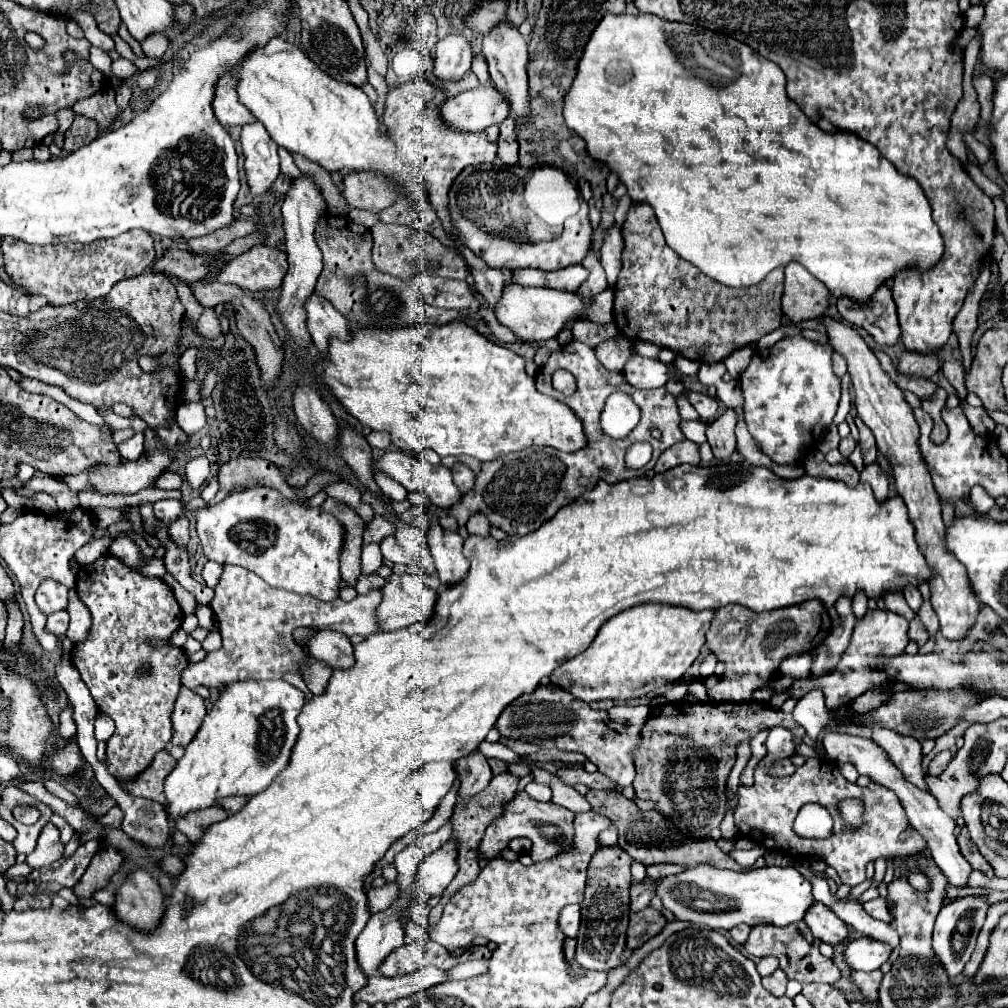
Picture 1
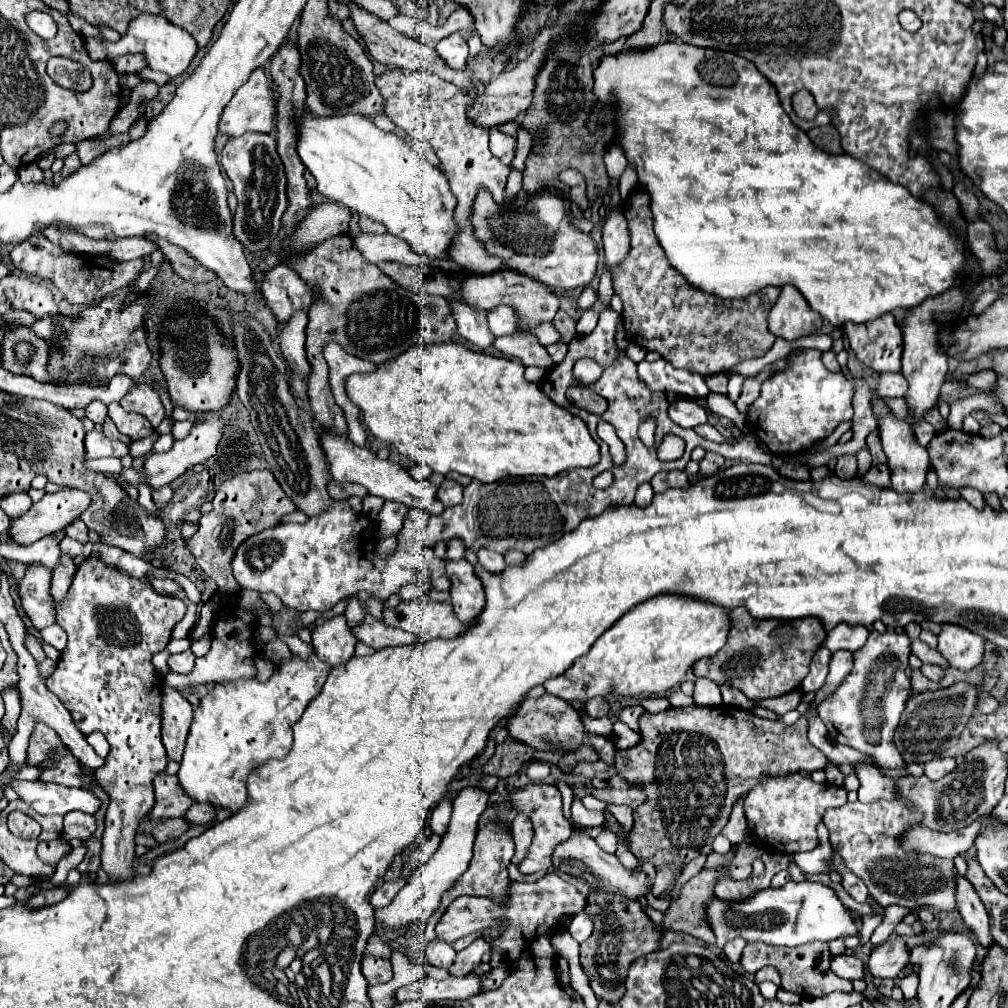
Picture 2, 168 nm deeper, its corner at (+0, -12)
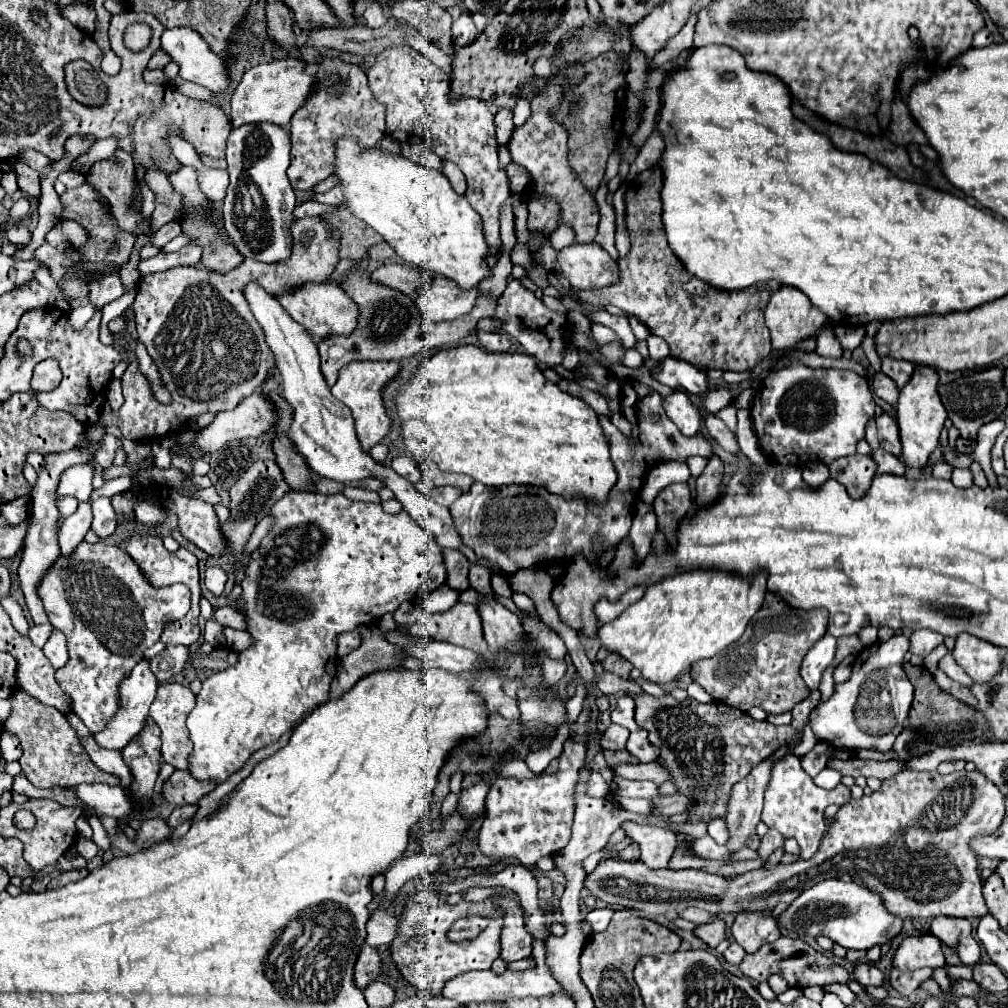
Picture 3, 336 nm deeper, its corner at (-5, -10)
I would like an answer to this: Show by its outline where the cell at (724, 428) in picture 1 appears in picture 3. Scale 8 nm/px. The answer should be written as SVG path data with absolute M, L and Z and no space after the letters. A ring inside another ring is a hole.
M713 454L709 458L707 468L697 478L697 506L711 504L721 494L721 480L723 480L723 460Z

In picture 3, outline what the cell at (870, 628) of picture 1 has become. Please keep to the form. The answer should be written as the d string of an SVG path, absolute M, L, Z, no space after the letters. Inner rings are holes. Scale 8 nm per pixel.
M893 636L889 640L877 640L875 644L863 648L853 664L853 674L847 682L837 684L833 696L825 702L819 704L809 720L811 720L811 728L817 736L819 742L827 742L835 748L845 748L845 750L881 750L881 752L889 752L895 744L897 734L901 734L905 720L909 716L909 708L913 702L913 686L903 670L903 658L909 650L909 638L907 636Z

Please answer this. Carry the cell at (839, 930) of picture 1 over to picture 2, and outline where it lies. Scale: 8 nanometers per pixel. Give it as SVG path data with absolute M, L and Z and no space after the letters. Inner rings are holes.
M846 954L832 958L832 970L834 974L846 980L862 980L866 972L862 960L858 960L856 956L846 956Z

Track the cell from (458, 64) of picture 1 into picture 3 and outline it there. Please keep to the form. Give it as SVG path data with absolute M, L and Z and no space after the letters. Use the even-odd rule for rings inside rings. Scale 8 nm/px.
M461 16L459 20L455 20L453 26L451 26L451 32L453 32L453 44L457 48L459 46L469 46L477 38L477 30L473 26L471 16Z

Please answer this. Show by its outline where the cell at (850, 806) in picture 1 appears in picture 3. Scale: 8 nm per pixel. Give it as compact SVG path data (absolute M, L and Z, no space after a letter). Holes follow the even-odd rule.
M903 770L887 780L871 796L861 800L849 800L835 814L835 822L829 826L815 858L797 860L795 864L779 864L769 870L745 872L733 880L703 872L703 870L671 870L659 868L651 870L643 862L625 862L625 860L599 860L597 868L587 874L585 888L599 900L607 902L611 908L629 908L639 916L659 916L671 910L683 910L687 906L703 908L713 915L737 914L743 910L771 910L777 902L789 902L799 896L805 888L827 880L847 876L855 882L863 882L869 890L879 894L887 912L897 918L933 918L937 914L971 918L987 914L987 906L981 894L981 878L977 872L977 856L969 848L969 840L979 832L995 832L1005 816L1005 796L999 788L985 778L979 770L955 772L941 776L937 772L911 772Z

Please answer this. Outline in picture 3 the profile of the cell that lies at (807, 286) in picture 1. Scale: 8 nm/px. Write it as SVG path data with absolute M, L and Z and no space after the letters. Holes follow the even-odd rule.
M781 286L771 296L771 300L765 308L765 322L767 322L767 328L771 332L773 350L793 350L805 338L815 336L825 326L827 318L821 314L821 310L815 310L815 306L811 306L809 298L801 290L797 290L793 286Z

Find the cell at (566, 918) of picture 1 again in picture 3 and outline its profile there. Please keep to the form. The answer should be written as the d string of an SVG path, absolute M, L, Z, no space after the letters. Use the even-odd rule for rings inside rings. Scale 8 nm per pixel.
M595 908L595 910L591 910L591 912L587 912L587 916L585 916L585 920L591 924L591 932L603 932L607 926L609 926L609 922L611 922L611 916L613 916L613 910L611 908Z

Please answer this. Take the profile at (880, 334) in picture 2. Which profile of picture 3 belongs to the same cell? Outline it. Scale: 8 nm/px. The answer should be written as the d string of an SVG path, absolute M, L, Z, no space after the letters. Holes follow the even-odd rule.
M881 356L881 372L887 374L889 378L893 378L899 388L903 388L909 382L909 378L911 378L913 364L897 360L893 356Z

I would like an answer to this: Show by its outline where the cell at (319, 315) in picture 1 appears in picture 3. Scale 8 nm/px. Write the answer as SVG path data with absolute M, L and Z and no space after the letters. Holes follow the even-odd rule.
M351 362L339 370L339 380L331 388L333 396L337 400L341 400L345 406L349 406L349 410L353 412L355 430L357 430L359 442L361 442L361 446L365 446L365 450L371 450L371 446L375 446L379 440L383 440L389 432L389 418L385 416L385 408L383 408L383 400L381 400L381 388L397 372L399 372L399 362L369 362L369 364Z

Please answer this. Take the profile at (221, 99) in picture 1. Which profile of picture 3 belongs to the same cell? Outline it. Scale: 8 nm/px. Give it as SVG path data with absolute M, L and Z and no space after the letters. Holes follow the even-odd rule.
M283 58L275 62L263 62L249 68L231 98L231 126L239 128L243 124L271 122L277 126L287 126L295 110L305 104L307 94L313 90L313 76L303 72L303 60Z

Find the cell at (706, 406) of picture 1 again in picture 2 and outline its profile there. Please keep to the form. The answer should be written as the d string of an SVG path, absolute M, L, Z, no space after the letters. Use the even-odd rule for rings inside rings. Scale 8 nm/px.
M678 398L670 404L668 416L670 416L670 420L674 420L674 424L678 424L682 428L696 428L708 420L706 410L700 404L692 402L692 400L682 400L682 398Z

